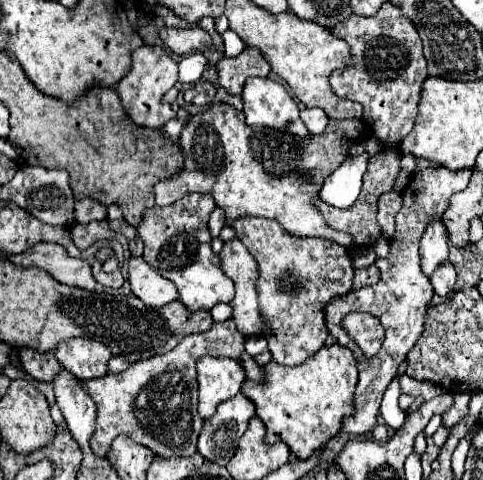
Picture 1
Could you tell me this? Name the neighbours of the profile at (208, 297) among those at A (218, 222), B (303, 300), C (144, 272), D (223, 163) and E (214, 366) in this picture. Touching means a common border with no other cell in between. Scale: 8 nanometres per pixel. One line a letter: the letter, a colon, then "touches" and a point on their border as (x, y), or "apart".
A: touches (207, 223)
B: apart
C: touches (161, 276)
D: touches (189, 193)
E: apart

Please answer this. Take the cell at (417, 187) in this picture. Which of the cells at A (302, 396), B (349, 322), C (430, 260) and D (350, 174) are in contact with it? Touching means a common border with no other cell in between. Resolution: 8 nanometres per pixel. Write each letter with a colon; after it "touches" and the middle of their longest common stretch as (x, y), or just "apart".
A: touches (355, 387)
B: touches (356, 342)
C: touches (419, 246)
D: apart

